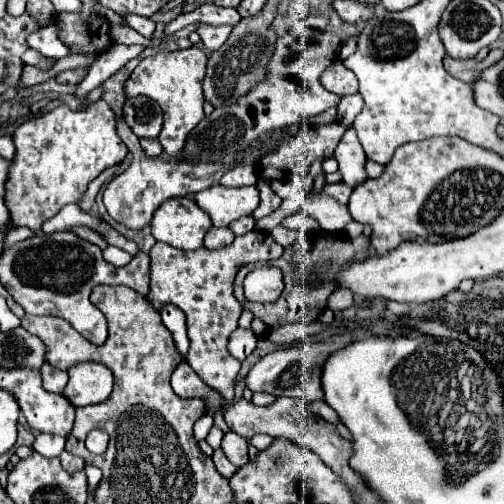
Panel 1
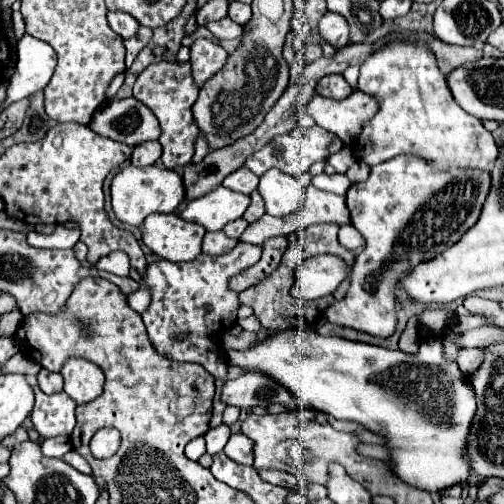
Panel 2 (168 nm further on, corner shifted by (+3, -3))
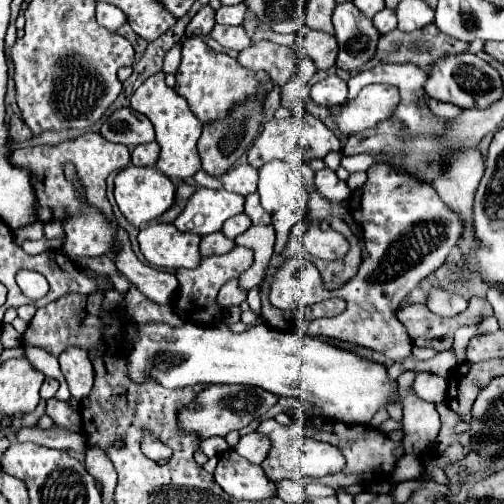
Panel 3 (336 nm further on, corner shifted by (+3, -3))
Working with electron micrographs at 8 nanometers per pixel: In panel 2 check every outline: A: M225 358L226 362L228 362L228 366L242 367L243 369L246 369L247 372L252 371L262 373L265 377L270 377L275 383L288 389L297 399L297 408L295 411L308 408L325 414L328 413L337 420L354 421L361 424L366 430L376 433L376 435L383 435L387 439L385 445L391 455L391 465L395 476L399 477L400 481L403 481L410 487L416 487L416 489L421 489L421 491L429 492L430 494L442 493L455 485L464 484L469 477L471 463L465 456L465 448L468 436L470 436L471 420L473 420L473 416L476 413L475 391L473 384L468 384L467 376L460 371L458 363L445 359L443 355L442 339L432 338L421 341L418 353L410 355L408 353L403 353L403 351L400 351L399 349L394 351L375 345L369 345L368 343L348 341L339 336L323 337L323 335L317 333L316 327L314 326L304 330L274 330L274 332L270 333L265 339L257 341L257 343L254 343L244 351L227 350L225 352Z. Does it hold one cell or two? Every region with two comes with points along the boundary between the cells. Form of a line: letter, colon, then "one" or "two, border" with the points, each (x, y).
A: one

